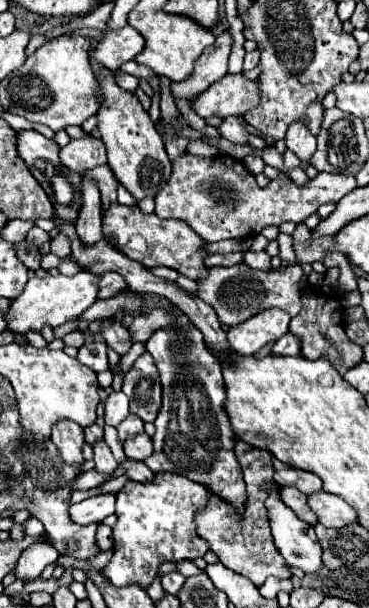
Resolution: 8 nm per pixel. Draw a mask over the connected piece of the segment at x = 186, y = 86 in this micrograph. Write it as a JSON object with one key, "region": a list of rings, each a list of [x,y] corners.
{"region":[[[226,28],[220,36],[216,36],[216,42],[202,52],[202,58],[196,60],[192,74],[186,80],[170,84],[172,96],[194,100],[210,84],[224,78],[228,72],[228,56],[232,52],[232,44],[234,38],[230,34],[230,28]]]}

